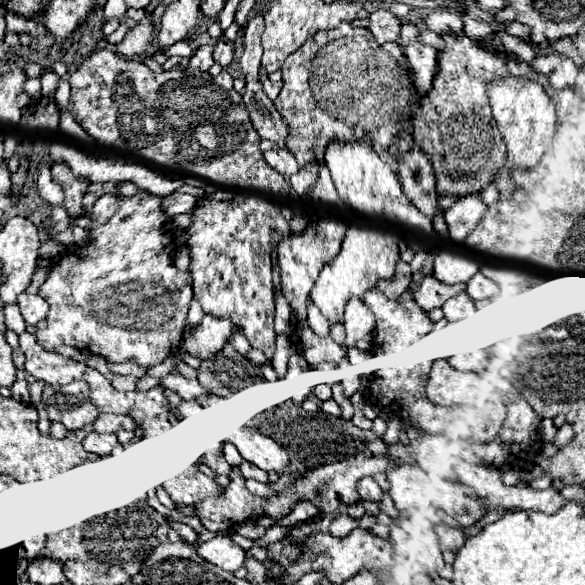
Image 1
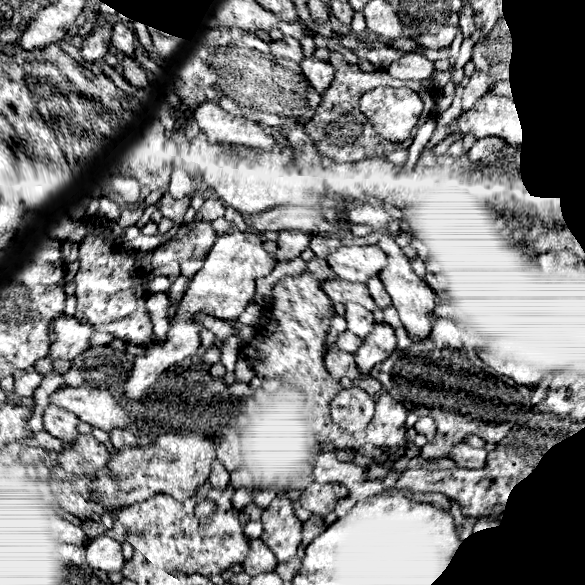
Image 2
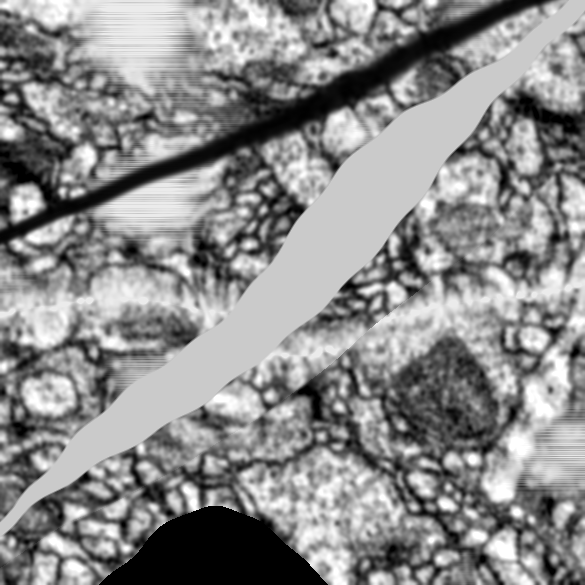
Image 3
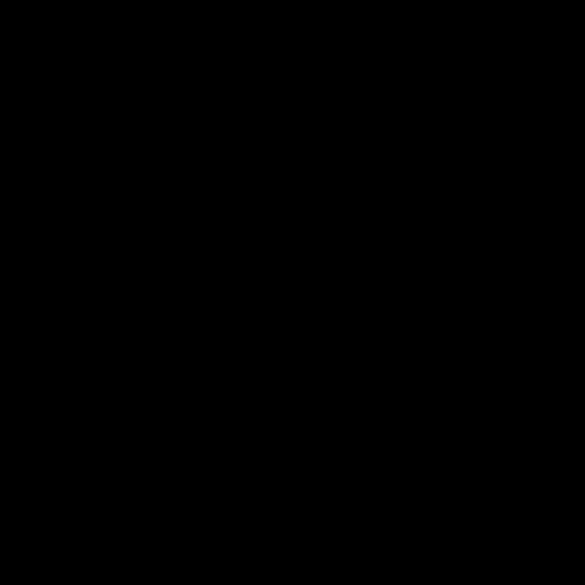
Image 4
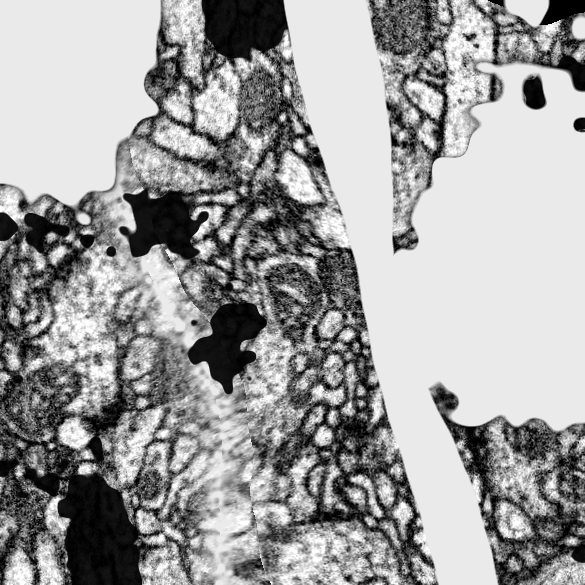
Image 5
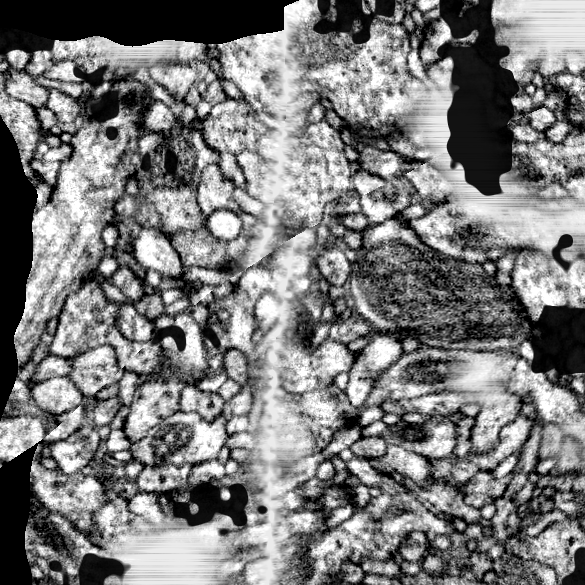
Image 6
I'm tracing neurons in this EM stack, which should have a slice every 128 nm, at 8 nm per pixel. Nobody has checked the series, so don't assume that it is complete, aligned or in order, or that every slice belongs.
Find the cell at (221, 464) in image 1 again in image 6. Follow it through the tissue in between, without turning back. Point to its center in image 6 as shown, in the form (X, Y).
(207, 472)

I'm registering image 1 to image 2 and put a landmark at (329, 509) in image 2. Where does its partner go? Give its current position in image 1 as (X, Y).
(471, 515)

